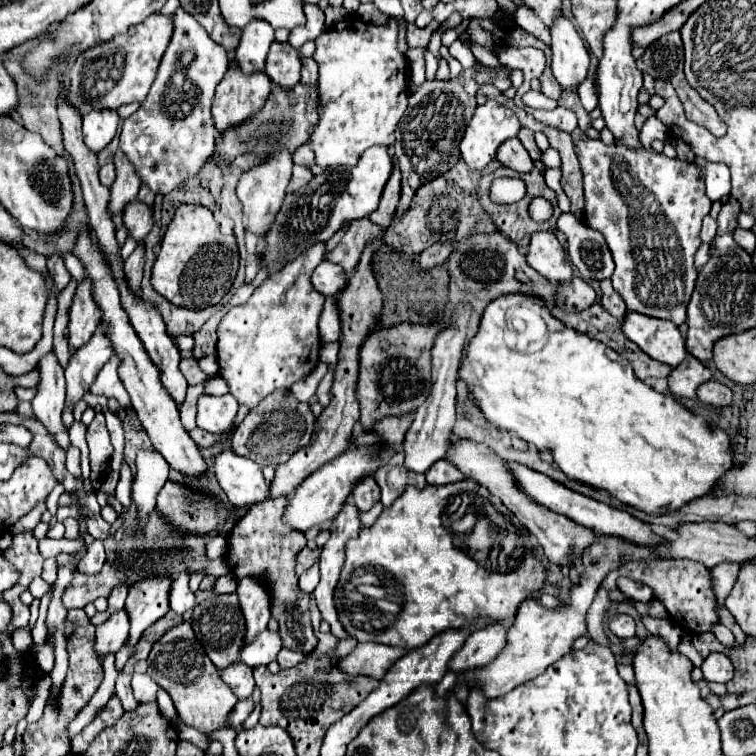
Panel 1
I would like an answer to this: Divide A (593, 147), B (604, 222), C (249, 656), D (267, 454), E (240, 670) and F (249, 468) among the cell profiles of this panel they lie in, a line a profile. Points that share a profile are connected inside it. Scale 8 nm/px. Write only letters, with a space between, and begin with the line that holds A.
A B
C
D
E
F

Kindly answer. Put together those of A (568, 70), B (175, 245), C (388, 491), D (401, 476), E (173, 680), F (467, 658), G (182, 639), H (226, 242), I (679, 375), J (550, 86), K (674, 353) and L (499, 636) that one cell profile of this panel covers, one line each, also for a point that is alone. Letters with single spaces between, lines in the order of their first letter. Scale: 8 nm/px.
A
B H
C D
E G
F L
I
J
K

